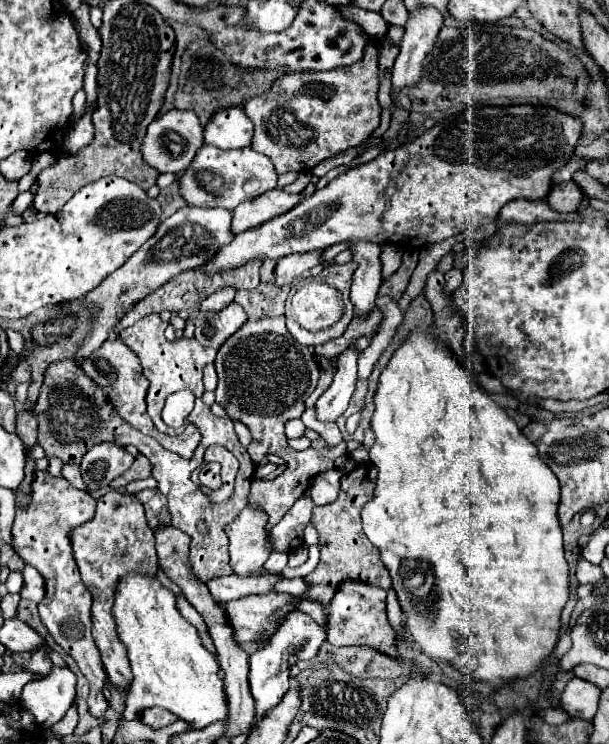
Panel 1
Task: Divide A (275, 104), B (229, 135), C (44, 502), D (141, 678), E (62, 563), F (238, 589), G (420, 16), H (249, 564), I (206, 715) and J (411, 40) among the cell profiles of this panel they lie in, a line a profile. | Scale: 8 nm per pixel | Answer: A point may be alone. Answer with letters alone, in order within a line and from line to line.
A
B
C E
D I
F
G J
H

